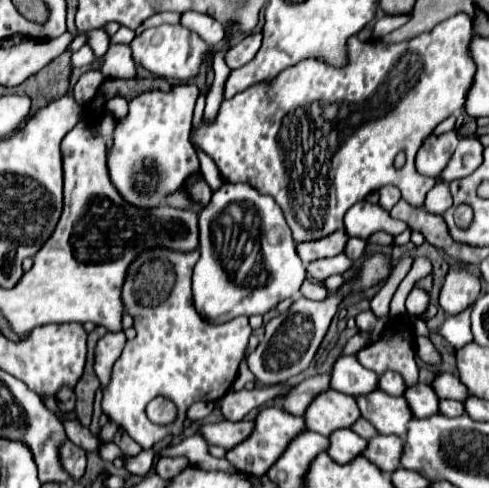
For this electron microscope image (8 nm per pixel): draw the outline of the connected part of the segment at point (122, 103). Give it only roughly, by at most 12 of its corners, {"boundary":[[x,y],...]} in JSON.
{"boundary":[[114,95],[106,101],[116,119],[128,113],[128,101],[122,95]]}

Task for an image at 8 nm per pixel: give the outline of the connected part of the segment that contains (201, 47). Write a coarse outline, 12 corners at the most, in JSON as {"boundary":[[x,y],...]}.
{"boundary":[[182,25],[134,37],[134,61],[168,81],[198,73],[208,45]]}

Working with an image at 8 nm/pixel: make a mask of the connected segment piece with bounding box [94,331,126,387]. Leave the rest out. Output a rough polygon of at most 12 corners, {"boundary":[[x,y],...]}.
{"boundary":[[106,333],[96,345],[96,375],[110,383],[112,365],[126,343],[124,333]]}

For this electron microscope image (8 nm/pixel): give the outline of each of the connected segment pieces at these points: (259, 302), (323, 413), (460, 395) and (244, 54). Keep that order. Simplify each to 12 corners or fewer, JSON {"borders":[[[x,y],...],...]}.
{"borders":[[[224,181],[200,211],[198,315],[264,315],[306,269],[270,195]],[[332,387],[304,411],[310,431],[330,437],[360,417],[350,395]],[[438,373],[432,389],[440,399],[464,401],[470,393],[458,377]],[[252,33],[230,47],[224,61],[230,69],[254,59],[262,35]]]}

